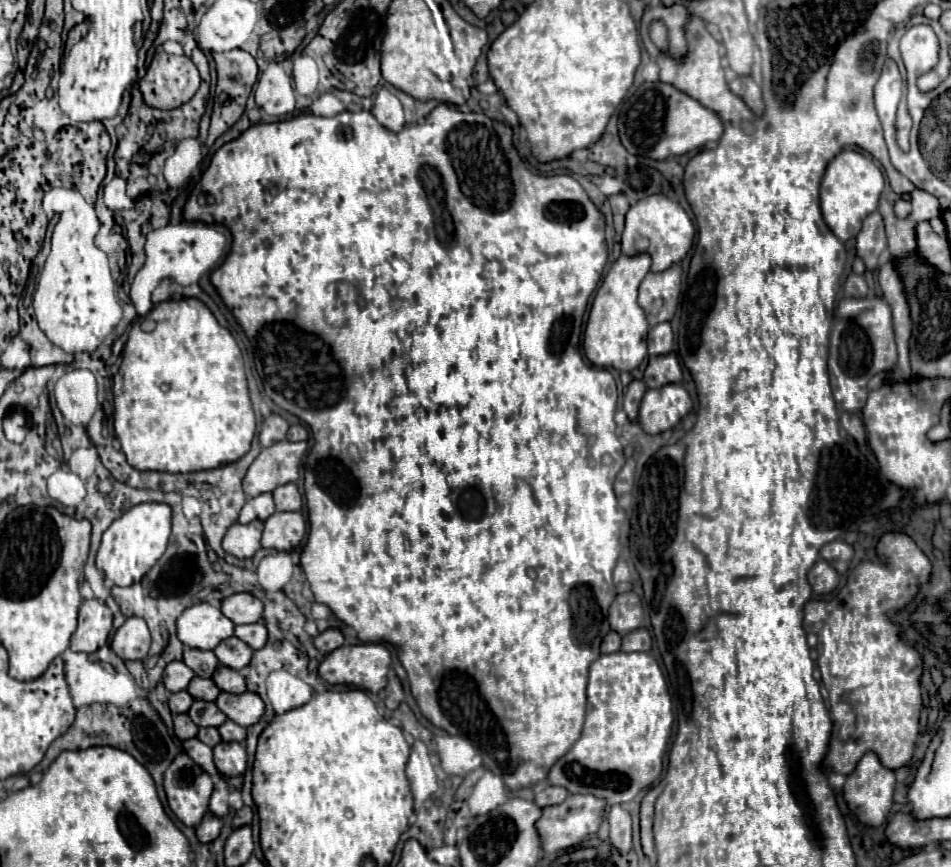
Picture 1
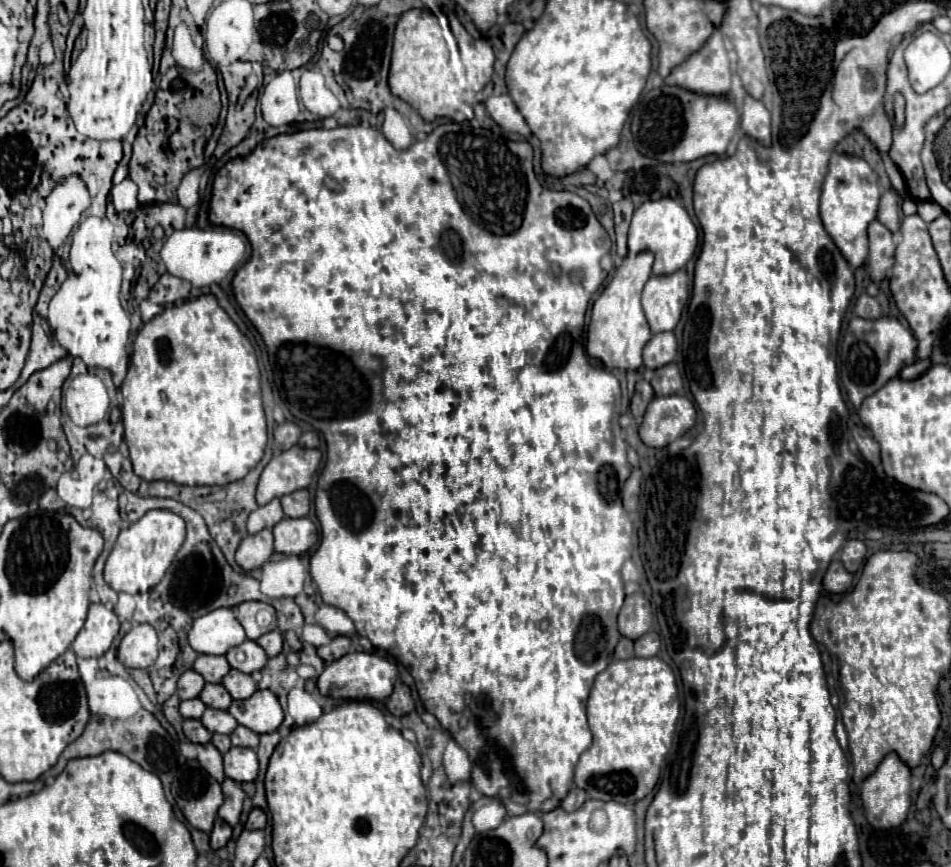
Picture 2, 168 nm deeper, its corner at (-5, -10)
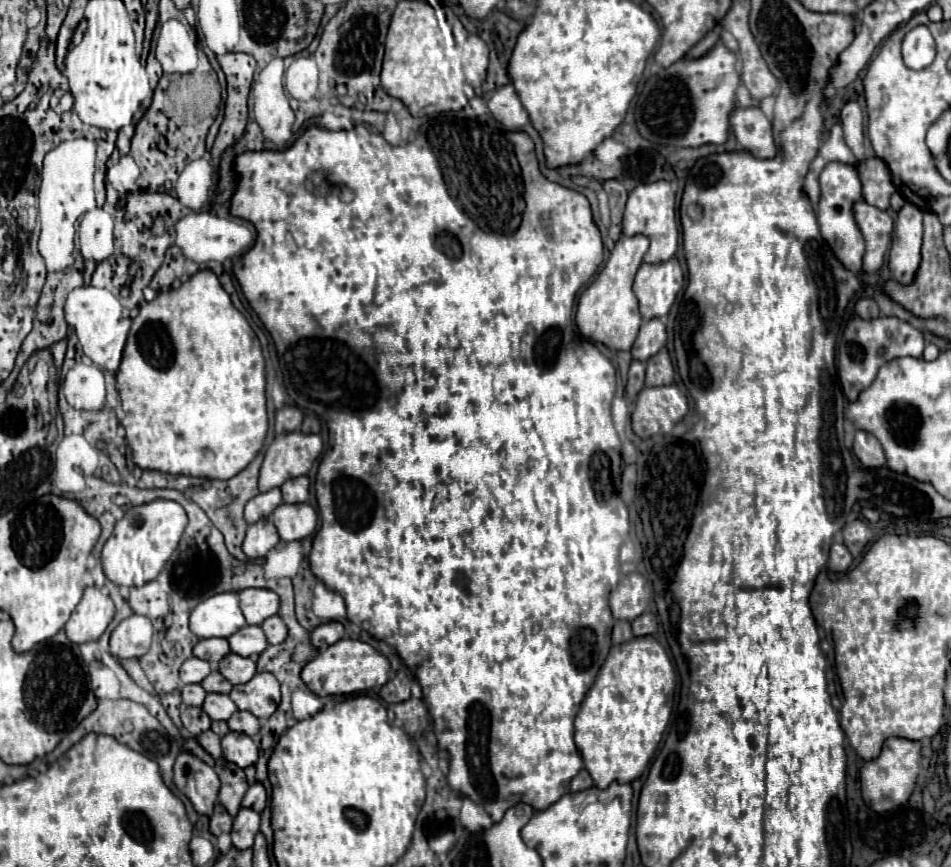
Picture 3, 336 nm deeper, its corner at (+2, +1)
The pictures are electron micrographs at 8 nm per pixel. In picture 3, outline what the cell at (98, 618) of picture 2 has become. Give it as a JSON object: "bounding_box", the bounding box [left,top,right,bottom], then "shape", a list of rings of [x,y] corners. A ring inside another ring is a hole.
{"bounding_box":[65,587,115,643],"shape":[[[87,587],[77,609],[65,625],[65,633],[73,643],[97,641],[115,615],[111,597],[97,587]]]}

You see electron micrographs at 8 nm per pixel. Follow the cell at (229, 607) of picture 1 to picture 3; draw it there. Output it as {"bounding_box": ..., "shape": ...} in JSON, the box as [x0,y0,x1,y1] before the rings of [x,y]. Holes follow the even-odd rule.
{"bounding_box":[239,589,279,625],"shape":[[[243,589],[239,591],[239,607],[247,625],[261,625],[265,619],[277,615],[279,597],[271,589]]]}

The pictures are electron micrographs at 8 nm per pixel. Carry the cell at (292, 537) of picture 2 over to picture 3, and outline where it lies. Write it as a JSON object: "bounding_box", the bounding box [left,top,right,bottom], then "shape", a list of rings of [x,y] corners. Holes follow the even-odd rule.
{"bounding_box":[271,503,317,541],"shape":[[[283,503],[273,511],[271,521],[275,523],[277,533],[283,541],[299,541],[315,531],[317,513],[307,503],[297,503],[297,505]]]}

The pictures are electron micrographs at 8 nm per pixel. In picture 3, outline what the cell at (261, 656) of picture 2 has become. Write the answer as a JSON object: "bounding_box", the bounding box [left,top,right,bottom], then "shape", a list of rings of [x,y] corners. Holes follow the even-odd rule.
{"bounding_box":[227,625,267,657],"shape":[[[245,625],[241,631],[233,633],[227,641],[229,641],[231,651],[237,653],[237,655],[241,655],[241,657],[259,655],[267,647],[265,633],[257,625]]]}

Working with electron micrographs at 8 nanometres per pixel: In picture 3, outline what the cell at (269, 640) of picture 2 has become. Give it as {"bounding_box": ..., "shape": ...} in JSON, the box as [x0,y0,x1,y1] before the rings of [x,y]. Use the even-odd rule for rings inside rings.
{"bounding_box":[261,615,287,645],"shape":[[[277,615],[265,619],[265,621],[261,623],[261,629],[265,631],[265,637],[267,637],[267,641],[269,641],[271,645],[277,645],[277,643],[285,641],[285,637],[287,637],[287,627],[285,627],[283,619],[277,617]]]}

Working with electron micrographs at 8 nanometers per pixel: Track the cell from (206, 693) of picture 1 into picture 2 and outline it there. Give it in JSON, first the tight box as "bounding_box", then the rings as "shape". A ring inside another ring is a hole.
{"bounding_box":[200,684,232,710],"shape":[[[206,684],[204,692],[200,692],[200,700],[204,700],[206,706],[218,710],[228,710],[228,706],[232,704],[232,696],[222,684]]]}

